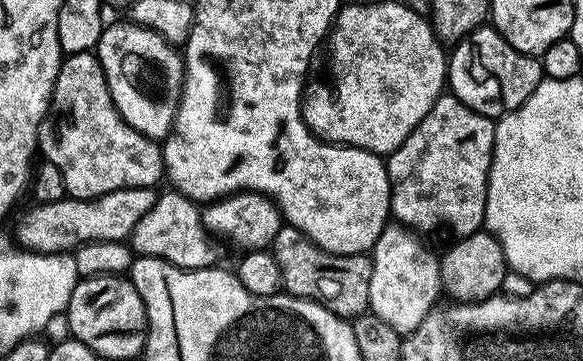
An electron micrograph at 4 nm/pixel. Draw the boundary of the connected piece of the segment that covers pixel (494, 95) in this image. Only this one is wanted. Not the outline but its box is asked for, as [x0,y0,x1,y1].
[448,26,544,118]

